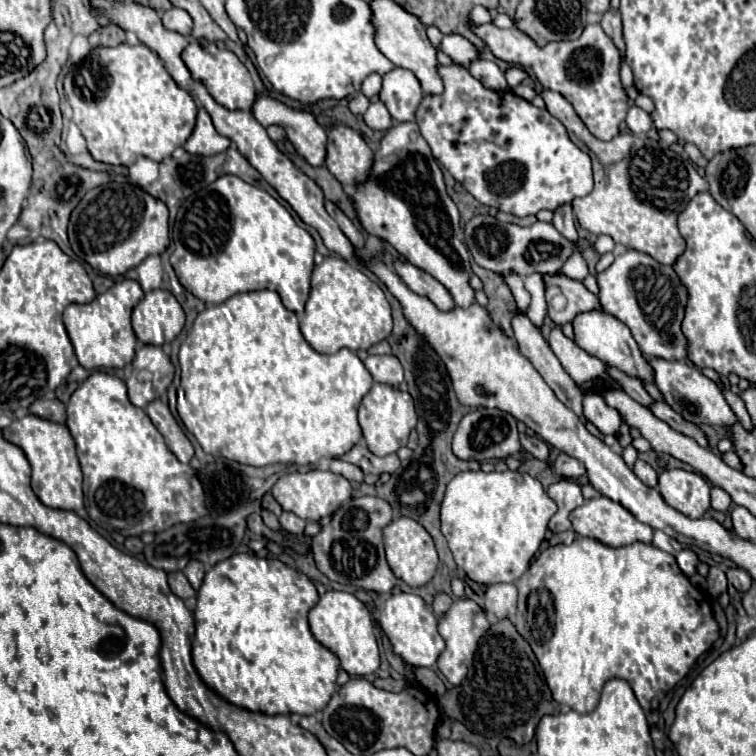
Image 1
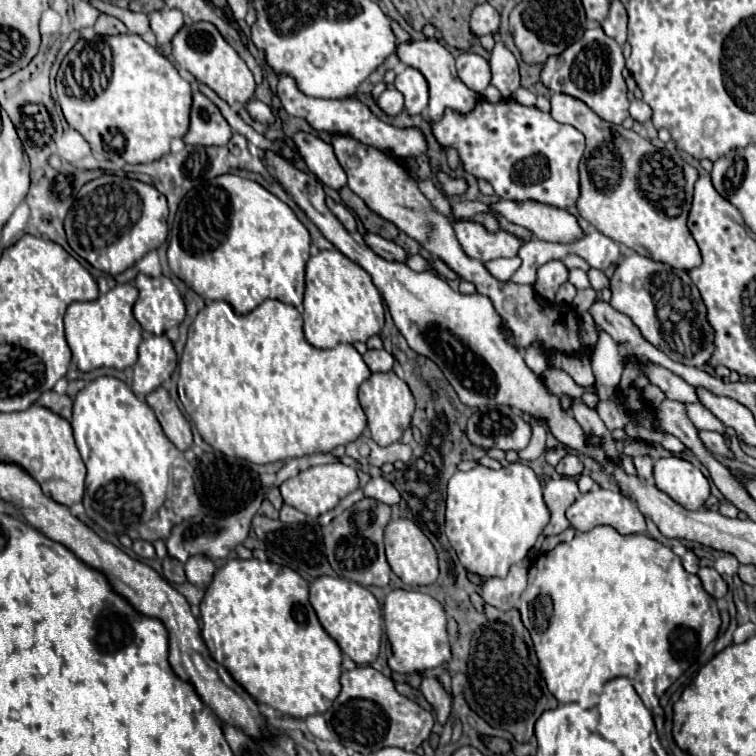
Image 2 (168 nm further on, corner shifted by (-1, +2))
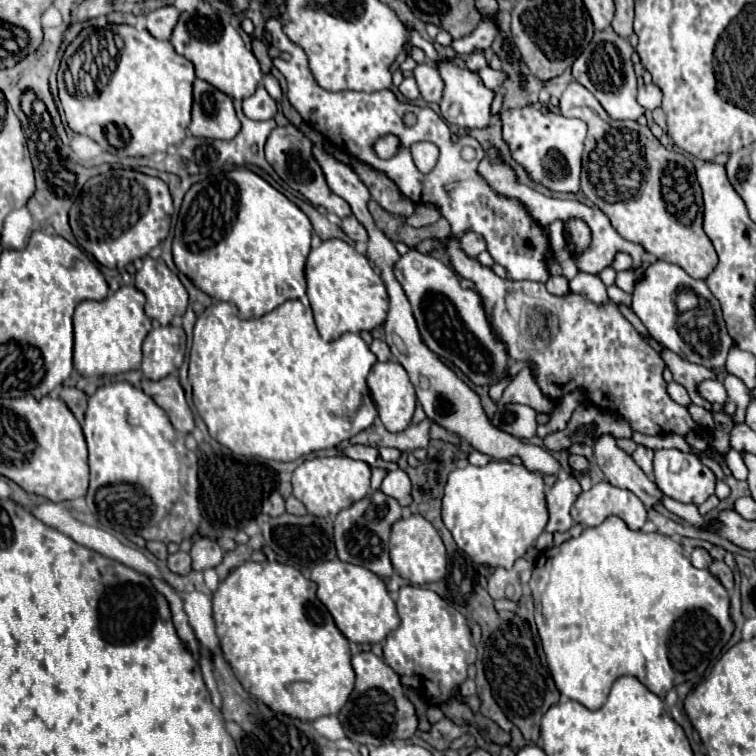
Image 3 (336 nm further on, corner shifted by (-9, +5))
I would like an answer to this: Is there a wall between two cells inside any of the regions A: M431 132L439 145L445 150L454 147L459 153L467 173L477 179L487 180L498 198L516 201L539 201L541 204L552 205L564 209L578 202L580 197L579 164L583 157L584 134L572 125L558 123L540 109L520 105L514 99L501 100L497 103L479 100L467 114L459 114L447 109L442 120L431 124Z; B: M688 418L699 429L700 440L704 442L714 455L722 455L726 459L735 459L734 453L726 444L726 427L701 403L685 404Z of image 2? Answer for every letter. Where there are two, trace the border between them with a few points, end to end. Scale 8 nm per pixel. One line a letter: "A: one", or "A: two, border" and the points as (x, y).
A: one
B: two, border (699, 430), (716, 430), (725, 437)

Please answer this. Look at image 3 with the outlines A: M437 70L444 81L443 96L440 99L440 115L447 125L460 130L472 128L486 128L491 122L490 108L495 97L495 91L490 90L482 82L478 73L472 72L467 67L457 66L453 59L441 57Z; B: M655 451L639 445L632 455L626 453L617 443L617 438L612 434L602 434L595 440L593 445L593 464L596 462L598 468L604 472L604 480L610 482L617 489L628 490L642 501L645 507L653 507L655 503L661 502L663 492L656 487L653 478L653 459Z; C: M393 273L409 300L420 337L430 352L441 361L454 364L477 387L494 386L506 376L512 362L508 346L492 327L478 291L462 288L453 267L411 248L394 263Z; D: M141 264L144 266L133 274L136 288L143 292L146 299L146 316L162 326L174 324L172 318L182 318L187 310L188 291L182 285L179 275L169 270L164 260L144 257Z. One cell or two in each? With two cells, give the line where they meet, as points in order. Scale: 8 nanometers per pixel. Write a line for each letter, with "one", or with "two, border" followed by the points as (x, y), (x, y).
A: one
B: two, border (631, 455), (631, 458), (652, 478)
C: one
D: one

